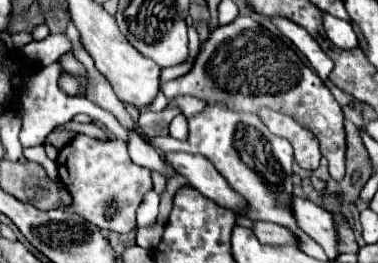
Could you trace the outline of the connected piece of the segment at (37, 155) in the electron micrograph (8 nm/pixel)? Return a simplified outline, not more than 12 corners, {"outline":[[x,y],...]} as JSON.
{"outline":[[44,145],[24,151],[28,161],[40,163],[50,177],[58,177],[56,163]]}

